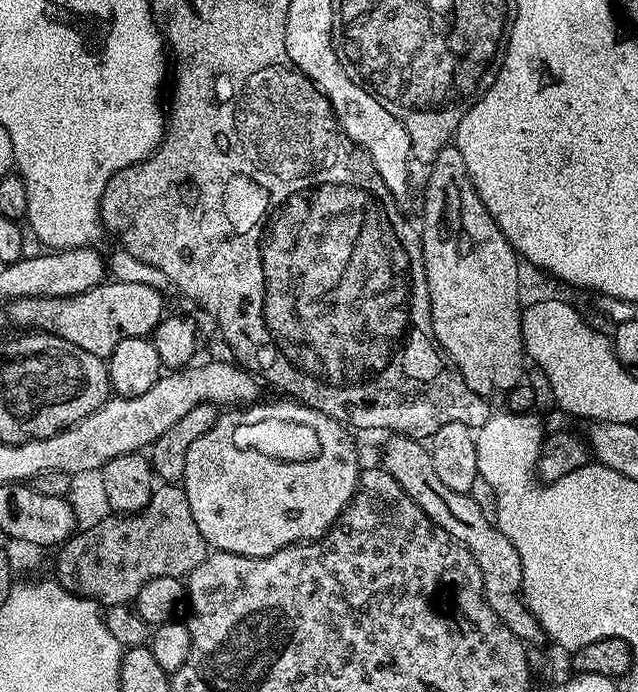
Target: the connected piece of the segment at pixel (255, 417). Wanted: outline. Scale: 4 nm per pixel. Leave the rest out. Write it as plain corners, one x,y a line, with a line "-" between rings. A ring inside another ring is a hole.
279,398
273,404
257,403
255,406
236,406
231,410
224,410
217,415
214,426
198,438
186,450
186,470
182,487
186,498
190,502
190,514
194,514
194,522
198,522
198,530
202,530
202,538
215,551
229,552
230,554
242,554
243,556
269,556
278,550
282,550
291,544
302,544
306,540
319,540
331,530
333,524
342,513
344,508
352,500
356,493
356,486
360,482
362,463
356,457
352,444
348,441
345,425
339,424
334,418
322,414
313,408
298,406
297,401
291,398

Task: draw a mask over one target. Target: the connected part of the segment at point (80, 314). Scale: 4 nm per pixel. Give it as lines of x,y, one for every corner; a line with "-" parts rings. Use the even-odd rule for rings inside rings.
112,280
101,282
77,296
26,296
11,301
7,305
8,316
20,330
39,330
41,333
57,336
66,342
74,342
86,354
94,354
101,358
112,355
118,342
126,342
126,338
149,337
160,325
166,315
164,309
165,293
150,284

